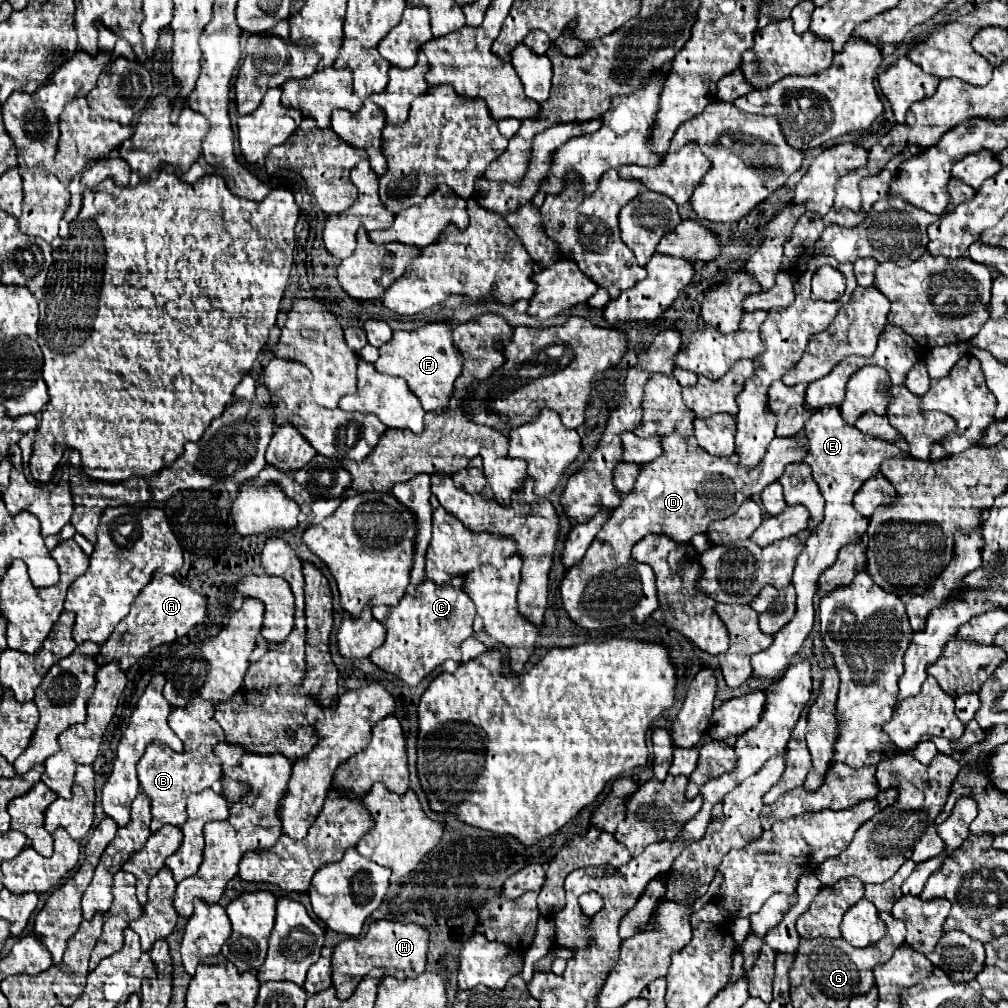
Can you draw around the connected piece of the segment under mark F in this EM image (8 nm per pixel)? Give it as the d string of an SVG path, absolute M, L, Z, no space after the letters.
M428 322L416 330L396 330L392 340L380 346L380 358L374 366L382 374L404 378L426 410L444 410L464 364L452 340L452 330L450 322Z

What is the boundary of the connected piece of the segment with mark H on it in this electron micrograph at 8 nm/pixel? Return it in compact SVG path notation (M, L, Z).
M376 920L370 924L368 932L362 938L346 938L342 940L332 954L332 984L340 1000L348 998L356 984L364 978L364 966L376 968L382 966L386 970L414 970L416 974L424 972L426 952L428 952L428 930L420 924L400 924L392 920Z

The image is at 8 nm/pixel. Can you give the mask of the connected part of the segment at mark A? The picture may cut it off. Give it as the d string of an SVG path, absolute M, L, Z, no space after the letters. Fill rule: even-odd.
M154 572L152 580L144 586L130 608L130 614L120 622L120 626L110 634L110 638L100 646L100 654L96 656L102 664L118 662L126 672L138 658L146 656L152 648L174 642L176 638L188 634L188 630L206 620L208 602L202 594L194 592L190 586L182 584L170 574Z

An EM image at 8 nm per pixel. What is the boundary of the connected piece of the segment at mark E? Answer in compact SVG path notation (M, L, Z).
M824 406L820 408L804 426L806 438L808 438L808 446L806 446L806 456L804 456L804 464L808 464L812 468L812 476L820 488L820 494L826 500L826 510L824 510L824 520L820 524L820 528L816 530L816 534L812 534L806 540L806 546L802 550L802 554L796 560L796 568L794 568L794 578L792 578L792 586L796 588L796 614L790 620L790 624L786 624L776 636L774 636L774 644L758 654L752 656L752 668L754 668L754 676L758 678L770 678L774 680L778 674L784 672L784 668L788 666L788 662L794 658L794 654L800 650L804 638L810 634L812 630L812 620L814 620L814 594L816 594L816 582L818 576L834 564L838 550L846 544L860 544L866 528L868 528L868 518L864 518L862 514L856 512L852 498L858 492L858 488L872 478L882 460L888 456L908 456L906 452L898 450L896 446L884 442L884 440L876 440L874 436L864 436L856 426L844 424L840 410L836 406Z

